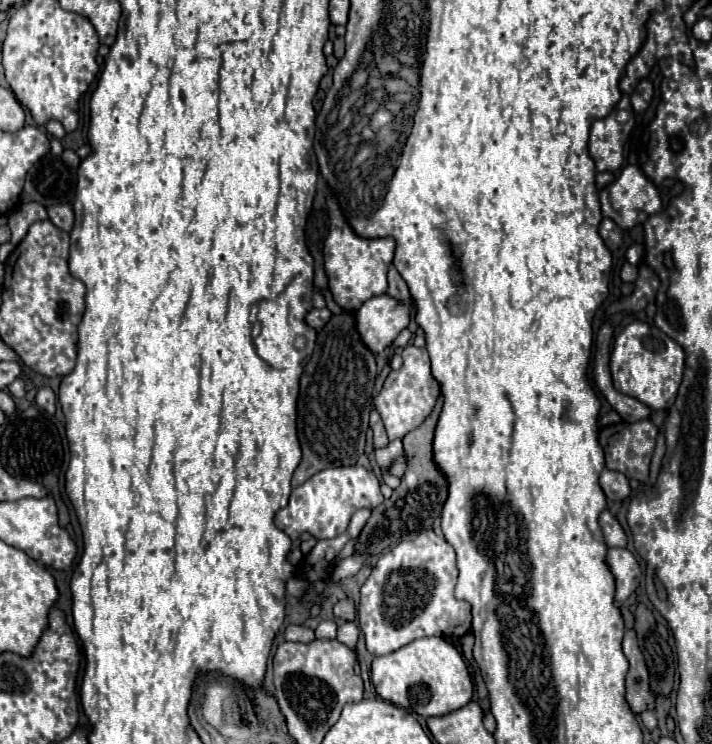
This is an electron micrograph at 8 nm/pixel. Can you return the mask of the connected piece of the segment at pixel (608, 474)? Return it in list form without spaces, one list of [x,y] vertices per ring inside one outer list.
[[[605,469],[605,471],[601,473],[601,479],[599,479],[599,481],[601,481],[601,489],[603,489],[605,497],[611,499],[611,501],[623,501],[623,499],[627,499],[629,493],[631,493],[627,477],[621,475],[619,471],[609,471],[609,469]]]

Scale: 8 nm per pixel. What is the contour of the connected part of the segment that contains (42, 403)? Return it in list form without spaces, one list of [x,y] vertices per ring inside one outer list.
[[[43,387],[37,391],[37,397],[35,397],[37,405],[43,409],[43,411],[49,411],[49,415],[55,415],[56,405],[55,405],[55,395],[49,387]]]

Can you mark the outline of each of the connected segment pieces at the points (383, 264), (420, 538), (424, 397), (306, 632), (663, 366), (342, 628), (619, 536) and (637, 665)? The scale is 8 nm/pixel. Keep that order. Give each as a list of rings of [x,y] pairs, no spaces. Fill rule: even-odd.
[[[329,197],[329,215],[331,215],[331,227],[323,247],[325,273],[329,277],[329,291],[341,309],[357,311],[361,303],[365,303],[371,297],[383,295],[387,291],[387,269],[393,261],[395,241],[391,237],[385,237],[385,239],[357,237],[345,223],[333,197]]]
[[[423,531],[411,541],[401,541],[395,549],[379,557],[361,587],[361,601],[357,607],[367,651],[377,657],[397,651],[421,637],[461,637],[469,633],[471,605],[453,595],[457,575],[455,549],[433,531]]]
[[[407,345],[403,349],[403,367],[387,375],[383,391],[375,397],[375,407],[381,413],[389,439],[401,439],[409,431],[419,427],[425,421],[425,417],[431,413],[433,405],[437,403],[437,397],[439,397],[439,385],[431,375],[427,349]]]
[[[289,625],[284,630],[284,637],[286,641],[295,643],[311,643],[315,641],[315,633],[311,627],[299,627],[299,625]]]
[[[647,323],[627,325],[615,339],[611,351],[611,377],[617,391],[639,399],[651,409],[669,409],[677,395],[685,369],[685,351],[679,343],[669,339],[663,331],[649,327]]]
[[[347,621],[347,623],[339,625],[339,631],[337,631],[337,641],[339,643],[343,643],[343,645],[347,645],[347,647],[353,649],[355,643],[357,643],[357,639],[359,639],[359,627],[355,623]]]
[[[603,511],[603,513],[601,513],[599,525],[601,525],[601,529],[603,529],[607,547],[625,547],[625,545],[627,545],[627,535],[625,535],[621,523],[619,523],[609,511]]]
[[[629,629],[623,637],[623,653],[629,661],[627,701],[635,713],[641,713],[643,709],[653,705],[653,697],[649,693],[649,673],[645,669],[645,661],[643,661],[643,655],[639,651],[637,635],[633,629]]]

